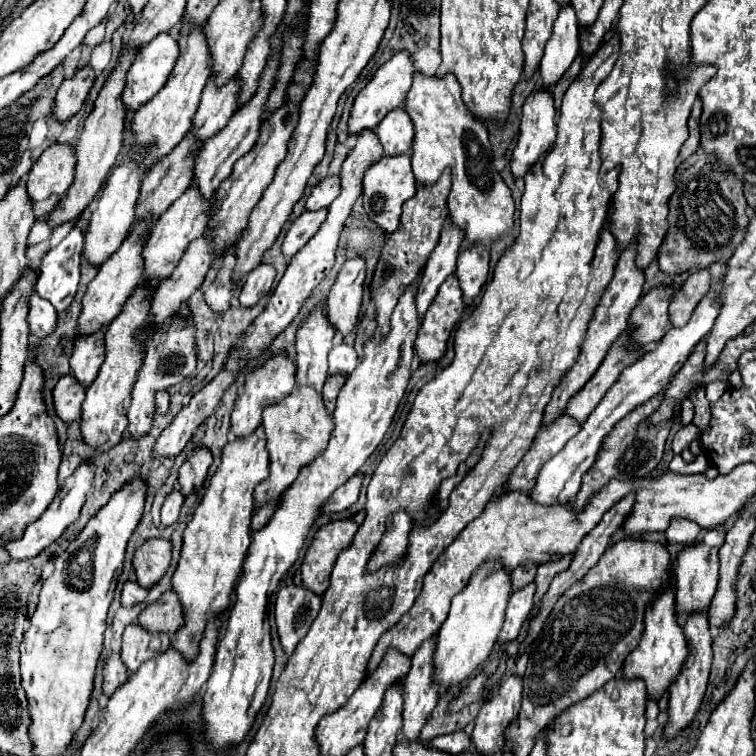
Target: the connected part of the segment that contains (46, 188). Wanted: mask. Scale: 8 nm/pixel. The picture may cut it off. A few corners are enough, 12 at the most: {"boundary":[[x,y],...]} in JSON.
{"boundary":[[51,145],[27,175],[33,203],[63,197],[73,181],[75,151]]}

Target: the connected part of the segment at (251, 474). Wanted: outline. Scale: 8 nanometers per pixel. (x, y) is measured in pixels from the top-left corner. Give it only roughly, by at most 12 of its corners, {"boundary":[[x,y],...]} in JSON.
{"boundary":[[263,427],[235,437],[183,531],[173,589],[187,661],[231,607],[253,489],[269,475]]}

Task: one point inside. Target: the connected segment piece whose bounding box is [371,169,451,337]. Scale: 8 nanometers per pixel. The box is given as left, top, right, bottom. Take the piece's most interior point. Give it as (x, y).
(407, 250)

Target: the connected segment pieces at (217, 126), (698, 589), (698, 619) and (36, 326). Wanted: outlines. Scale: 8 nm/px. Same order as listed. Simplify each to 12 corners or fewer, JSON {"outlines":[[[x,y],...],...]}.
{"outlines":[[[237,79],[207,81],[191,123],[205,143],[235,113]],[[725,527],[677,553],[677,617],[707,609]],[[707,613],[685,619],[689,655],[669,687],[673,737],[695,717],[709,681]],[[35,291],[29,295],[31,335],[47,337],[57,311]]]}

